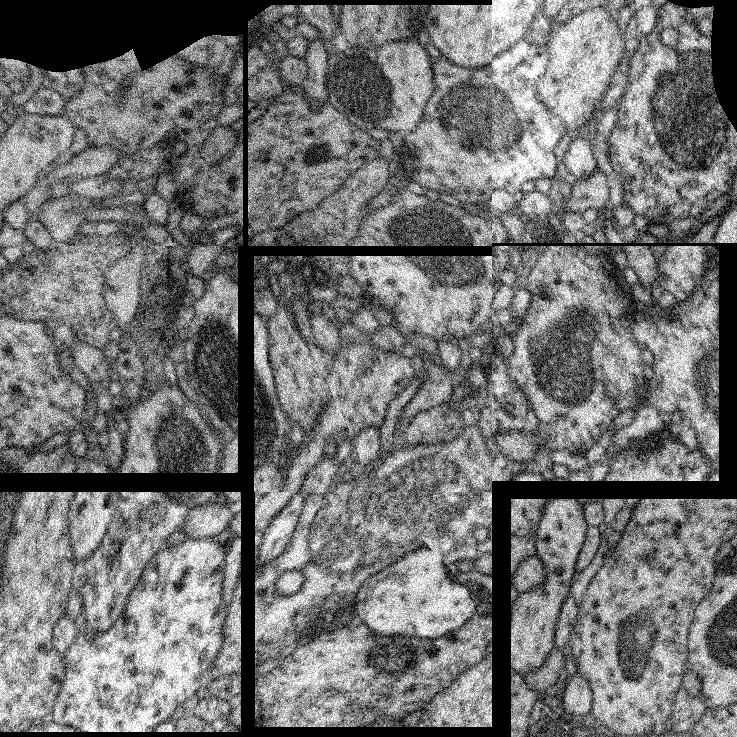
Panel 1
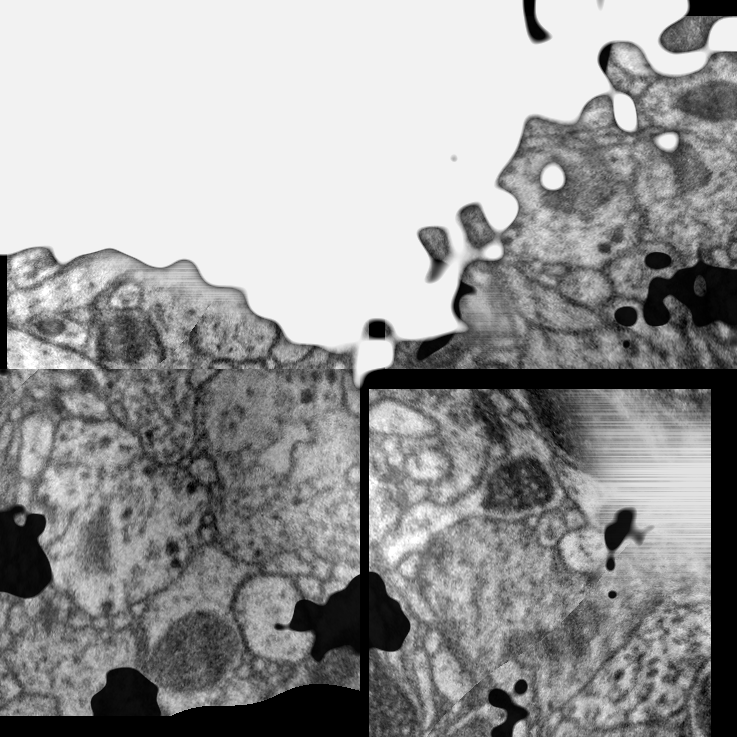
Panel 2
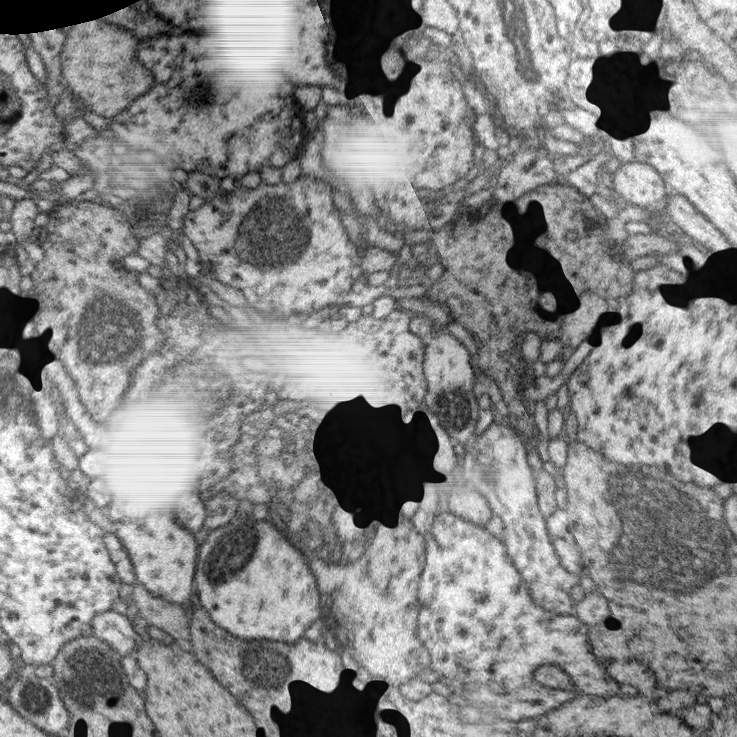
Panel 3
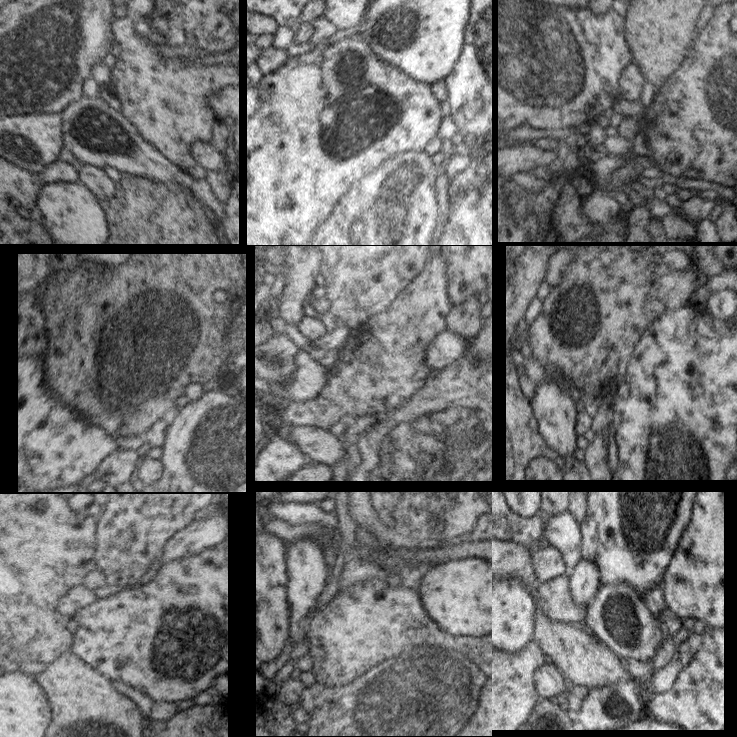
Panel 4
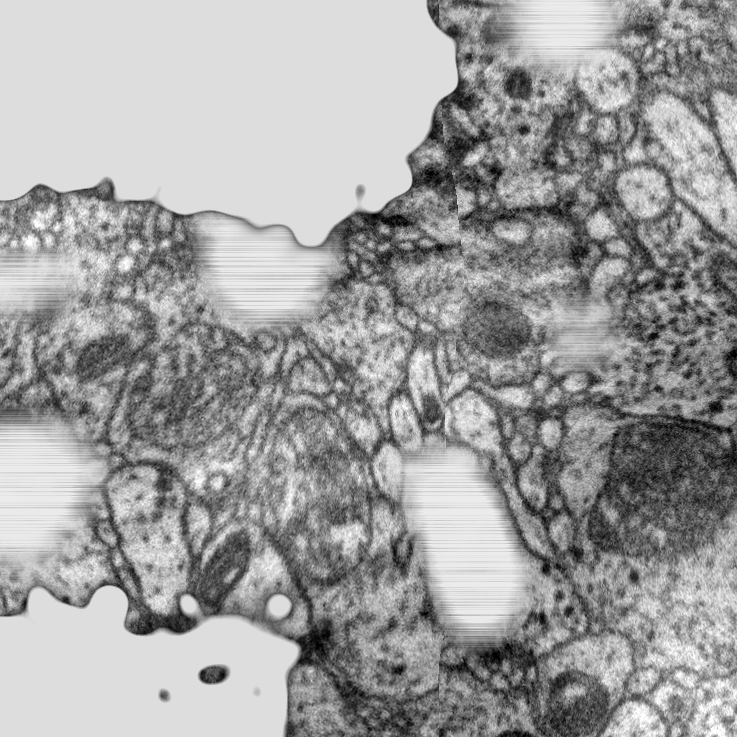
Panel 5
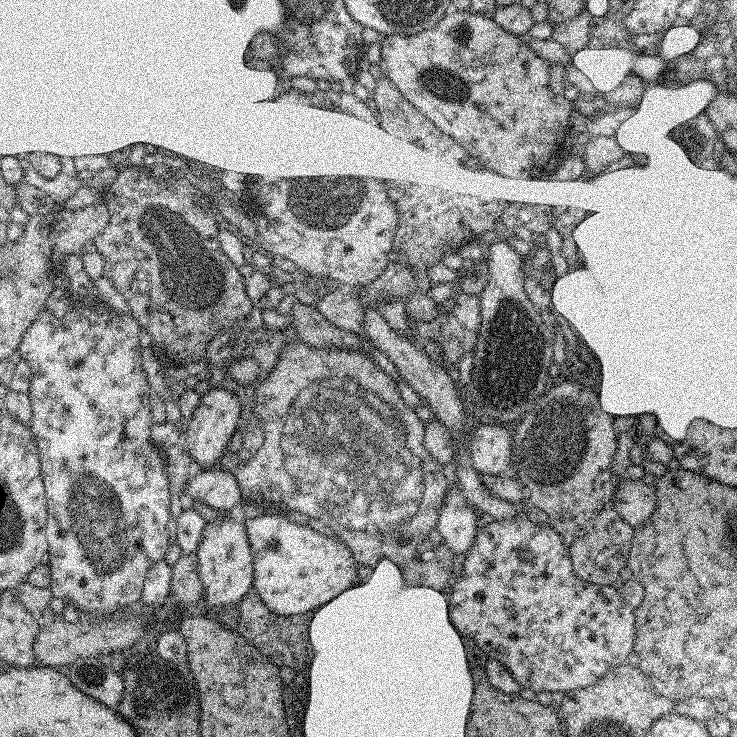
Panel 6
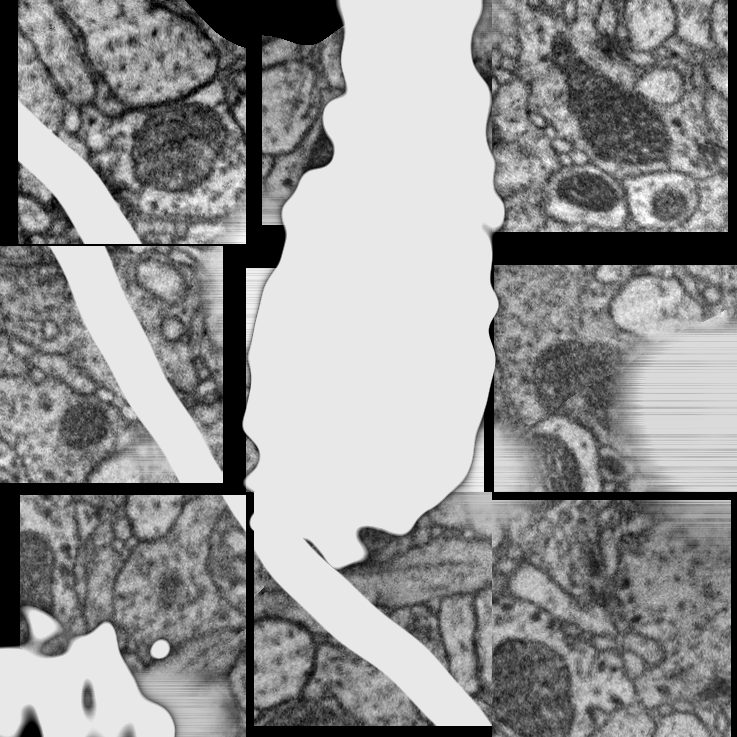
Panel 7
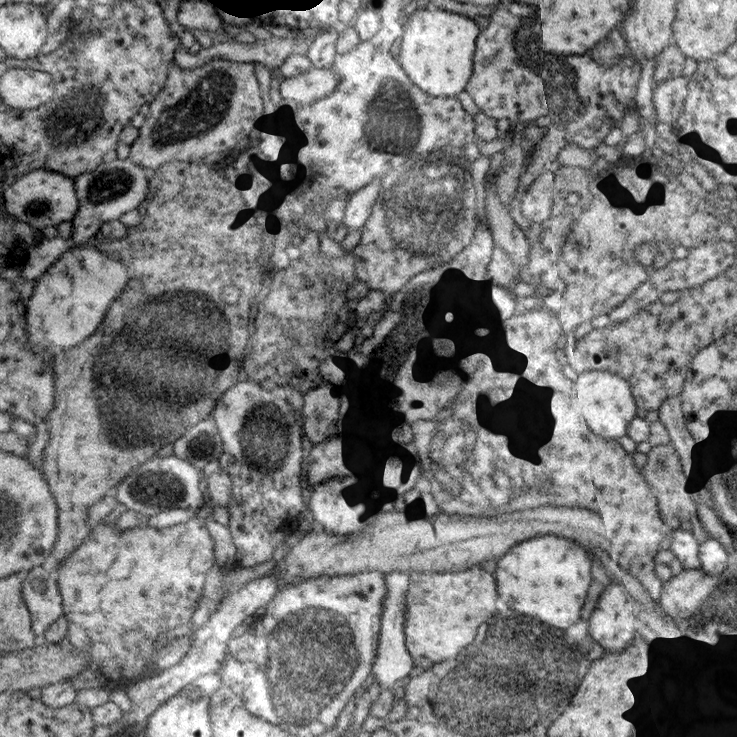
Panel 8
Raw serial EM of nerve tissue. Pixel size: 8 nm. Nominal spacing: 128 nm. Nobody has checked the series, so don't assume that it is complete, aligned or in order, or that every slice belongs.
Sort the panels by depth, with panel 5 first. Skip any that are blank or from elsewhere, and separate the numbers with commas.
5, 3, 1, 6, 2, 4, 7, 8

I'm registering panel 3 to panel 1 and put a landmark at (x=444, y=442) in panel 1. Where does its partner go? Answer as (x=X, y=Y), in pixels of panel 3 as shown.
(x=285, y=393)

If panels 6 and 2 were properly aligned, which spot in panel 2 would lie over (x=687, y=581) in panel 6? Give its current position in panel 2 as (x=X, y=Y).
(x=253, y=439)

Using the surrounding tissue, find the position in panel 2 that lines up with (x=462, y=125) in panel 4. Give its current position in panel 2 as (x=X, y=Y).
(x=601, y=116)

